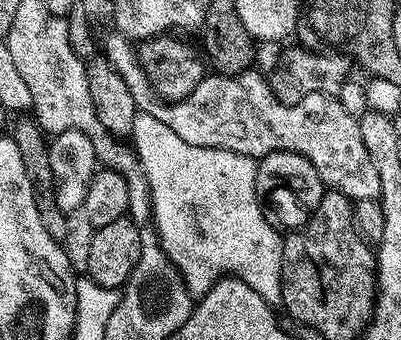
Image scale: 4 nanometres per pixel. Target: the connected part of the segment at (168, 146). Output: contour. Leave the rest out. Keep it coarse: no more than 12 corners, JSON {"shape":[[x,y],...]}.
{"shape":[[138,113],[131,137],[190,292],[282,305],[257,162]]}

